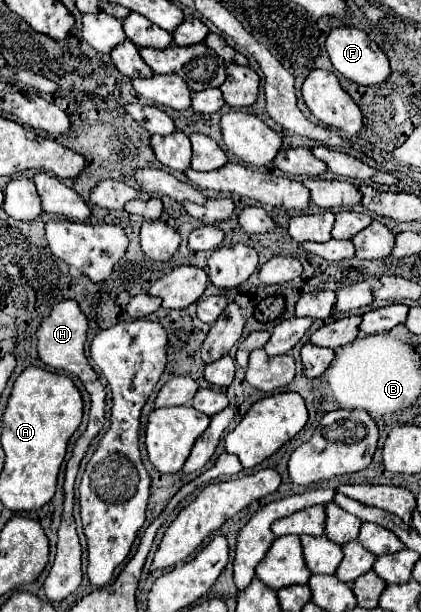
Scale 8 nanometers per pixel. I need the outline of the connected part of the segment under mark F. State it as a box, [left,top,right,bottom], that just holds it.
[326,25,390,85]

